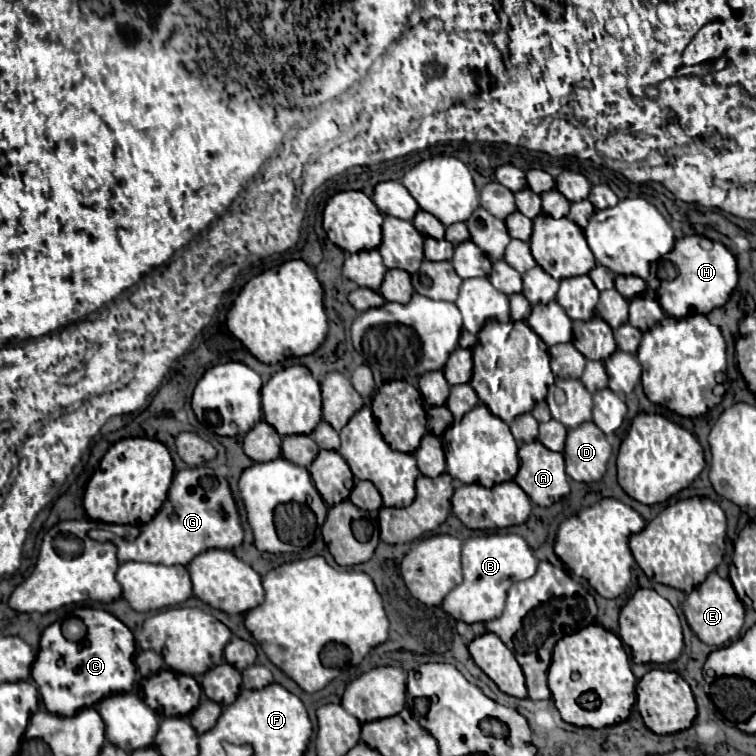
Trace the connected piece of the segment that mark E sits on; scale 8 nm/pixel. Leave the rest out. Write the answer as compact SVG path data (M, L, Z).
M712 571L704 583L700 583L692 593L688 594L682 611L690 629L706 645L722 647L740 637L740 629L744 625L744 605L738 599L732 583L728 579L722 579L716 571Z

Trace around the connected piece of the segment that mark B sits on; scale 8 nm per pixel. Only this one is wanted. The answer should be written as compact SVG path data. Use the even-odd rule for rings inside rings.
M492 533L492 535L480 535L470 537L462 543L462 571L464 581L456 585L446 599L442 601L442 609L452 615L456 621L464 623L484 623L500 617L504 611L506 591L514 581L528 579L536 573L538 561L532 555L528 543L514 533Z

